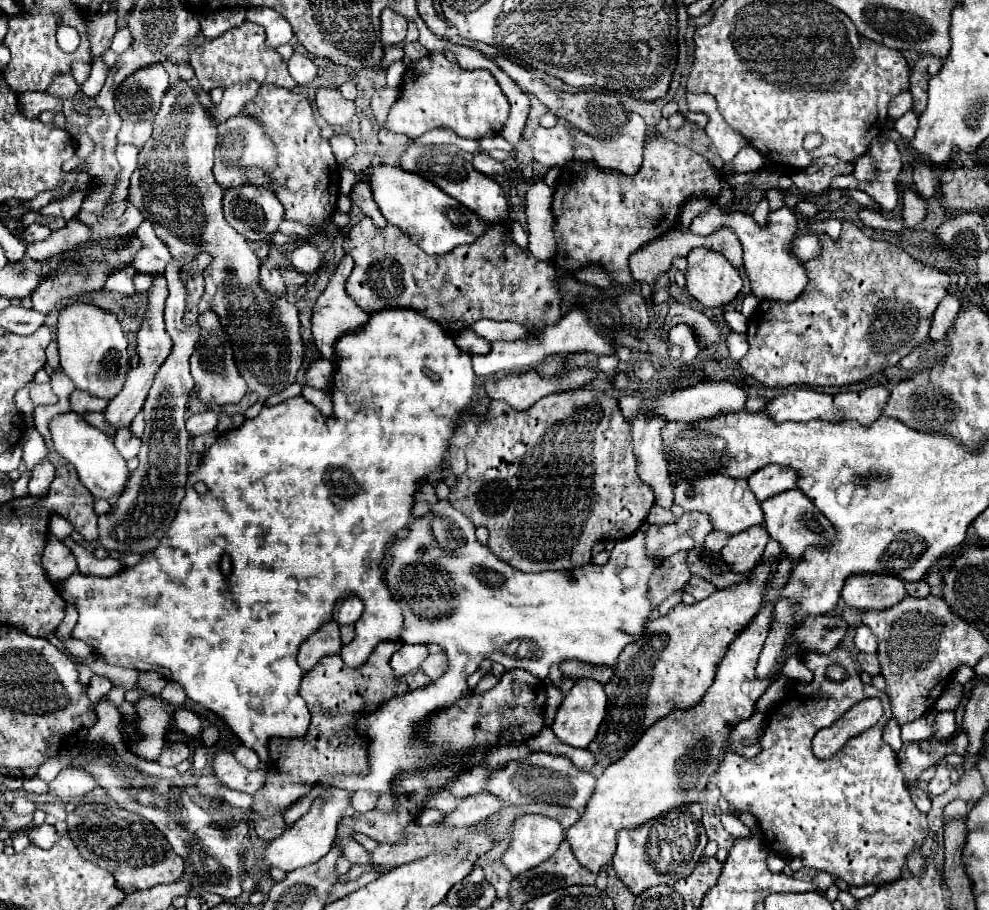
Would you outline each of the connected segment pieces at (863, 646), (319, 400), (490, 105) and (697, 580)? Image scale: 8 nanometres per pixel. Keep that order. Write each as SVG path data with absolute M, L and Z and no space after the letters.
M858 626L856 628L856 636L854 636L854 644L860 652L876 652L876 638L872 634L872 630L868 626Z
M304 386L302 388L302 396L314 404L323 416L332 416L332 396L330 390L318 390L312 386Z
M430 52L406 70L402 92L388 112L386 128L414 140L432 128L444 126L462 138L480 140L498 134L508 120L508 112L508 98L488 70L462 70L442 52Z
M690 576L690 582L684 586L682 592L692 594L696 598L696 602L700 602L700 600L708 598L712 592L716 592L716 588L712 584L708 584L706 580L702 580L700 576Z

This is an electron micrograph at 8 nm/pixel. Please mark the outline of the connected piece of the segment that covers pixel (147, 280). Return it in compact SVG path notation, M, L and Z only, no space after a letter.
M138 272L138 276L134 278L134 288L136 292L142 292L146 294L150 284L154 284L154 274L144 274L144 272Z

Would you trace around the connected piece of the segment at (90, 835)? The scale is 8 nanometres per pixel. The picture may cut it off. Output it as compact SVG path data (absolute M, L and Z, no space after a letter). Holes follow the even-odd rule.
M104 804L76 806L76 810L66 816L66 822L68 836L76 844L80 856L92 860L100 868L108 868L118 888L124 890L126 894L134 890L152 888L158 884L172 884L184 872L182 858L172 852L162 832L154 824L148 824L148 820L144 820L142 816L136 816L134 812L128 812L120 806L116 808ZM124 832L126 834L130 832L126 840L122 840Z

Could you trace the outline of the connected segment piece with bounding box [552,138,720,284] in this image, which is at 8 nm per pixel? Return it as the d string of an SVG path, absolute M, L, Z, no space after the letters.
M650 138L644 144L644 162L634 176L602 170L592 162L572 160L562 168L554 190L552 208L558 240L554 262L564 270L576 270L588 262L602 262L618 284L630 284L628 256L672 230L678 210L688 198L716 196L718 190L718 174L708 160L666 138Z

